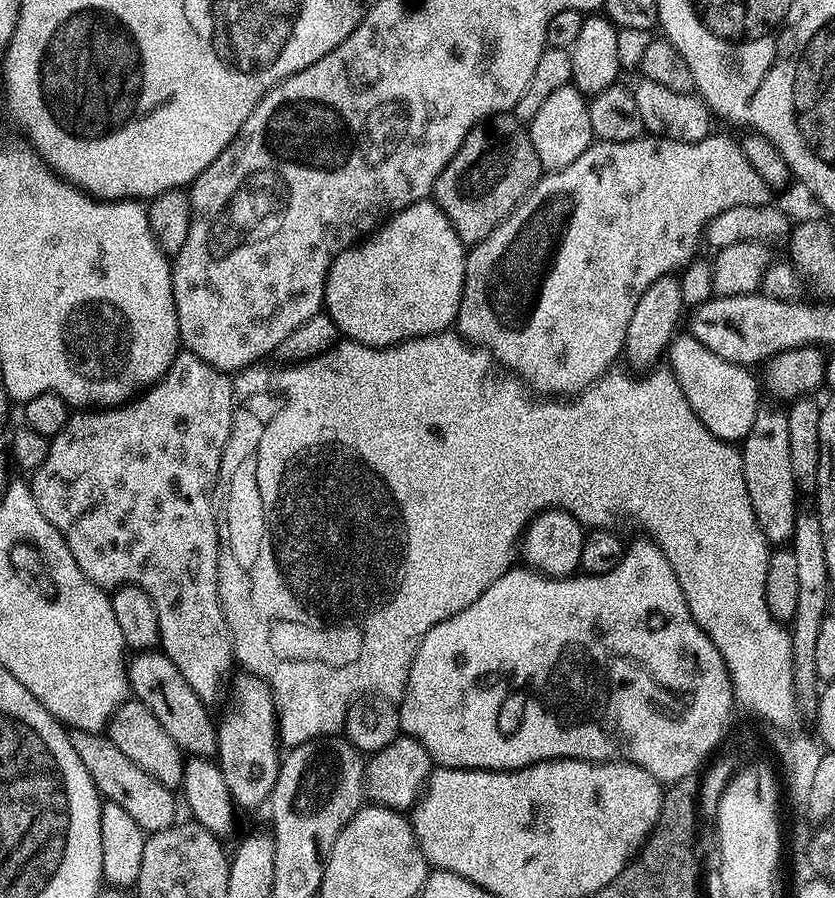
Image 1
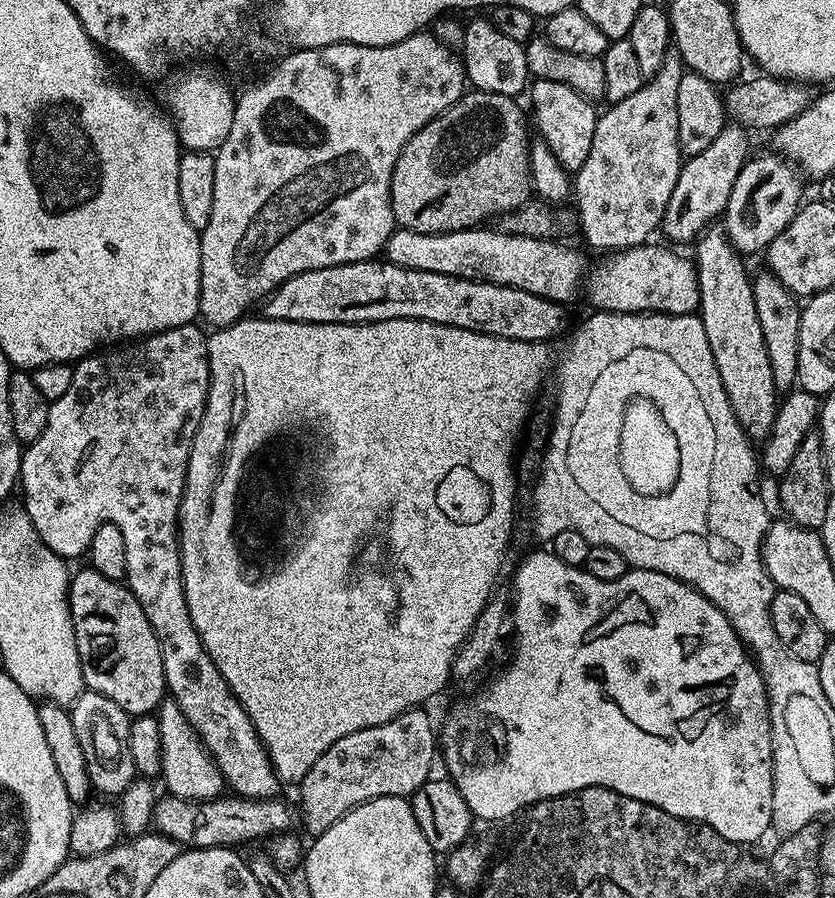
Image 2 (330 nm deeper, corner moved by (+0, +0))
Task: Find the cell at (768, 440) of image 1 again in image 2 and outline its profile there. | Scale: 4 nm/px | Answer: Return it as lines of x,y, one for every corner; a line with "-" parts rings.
716,226
709,227
704,235
695,241
695,248
694,263
700,287
698,315
706,330
706,339
710,342
710,354
714,354
712,366
718,370
721,389
726,398
730,398
734,418
738,418
748,439
763,442
767,440
774,426
778,393
774,386
774,374
770,374
770,354
766,354
766,338
762,338
762,326
758,326
758,310
754,310
750,272
744,269
745,257
736,251
728,240
728,235

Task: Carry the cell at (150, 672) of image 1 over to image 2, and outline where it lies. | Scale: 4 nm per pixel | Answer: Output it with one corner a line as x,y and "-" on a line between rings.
91,566
71,577
68,585
68,605
74,626
74,638
78,646
78,658
82,662
82,678
87,691
97,692
110,702
118,702
129,717
147,716
155,713
166,699
168,683
162,666
160,639
154,634
136,595
127,583
106,578

